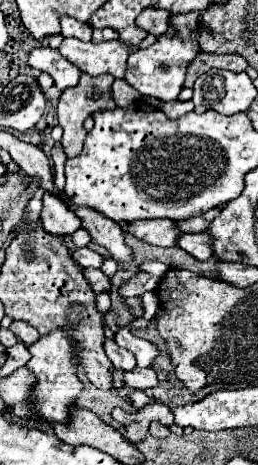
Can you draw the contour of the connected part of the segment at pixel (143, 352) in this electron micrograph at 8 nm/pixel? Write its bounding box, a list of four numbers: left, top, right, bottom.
[116,328,160,368]

